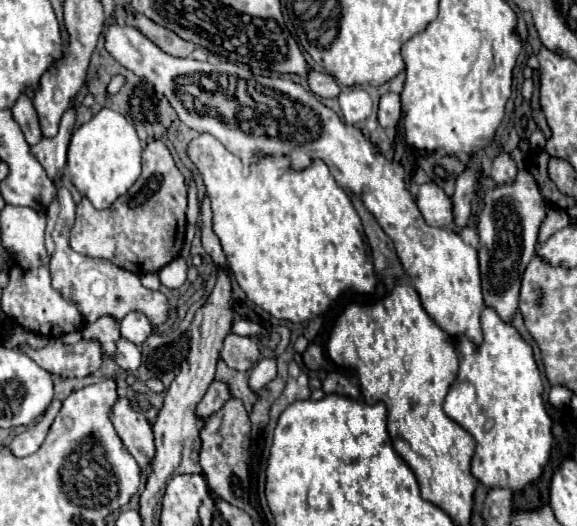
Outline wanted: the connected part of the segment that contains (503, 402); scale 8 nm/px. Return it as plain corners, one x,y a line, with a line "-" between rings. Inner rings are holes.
494,308
482,310
482,344
470,342
466,336
458,338
460,352
460,370
454,386
450,388
444,412
458,422
466,432
476,440
476,454
472,458
472,474
486,484
488,488
506,486
514,492
522,490
528,482
536,480
542,474
544,464
550,458
552,450
552,420
546,412
542,400
542,378
534,360
532,346
522,338
522,334
510,324
500,320

